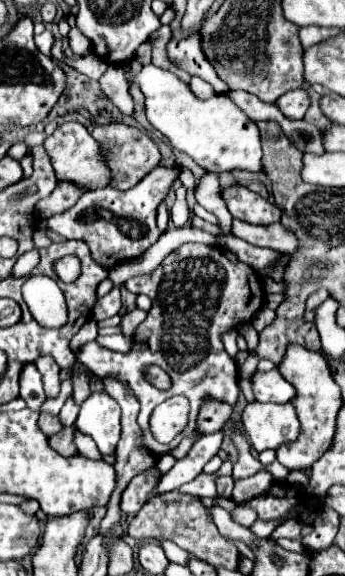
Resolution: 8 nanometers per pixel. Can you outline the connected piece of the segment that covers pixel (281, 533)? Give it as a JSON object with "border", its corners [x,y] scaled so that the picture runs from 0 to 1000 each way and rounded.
{"border":[[[838,901],[826,908],[809,911],[803,925],[780,929],[780,936],[803,939],[809,932],[826,932],[826,936],[867,936],[872,932],[872,915],[878,915],[878,905],[872,901]]]}

